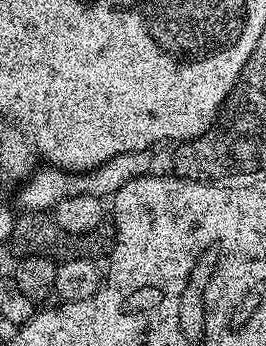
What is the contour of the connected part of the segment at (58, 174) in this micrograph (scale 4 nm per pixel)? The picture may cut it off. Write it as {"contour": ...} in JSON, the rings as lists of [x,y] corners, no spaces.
{"contour":[[[152,151],[128,152],[119,154],[119,158],[111,158],[111,162],[103,162],[103,166],[93,168],[89,172],[68,172],[62,168],[52,166],[38,167],[29,177],[28,181],[20,185],[22,209],[29,212],[48,213],[57,207],[63,198],[79,198],[79,194],[87,194],[91,198],[99,198],[108,201],[127,182],[135,182],[135,178],[148,176],[154,171]]]}

